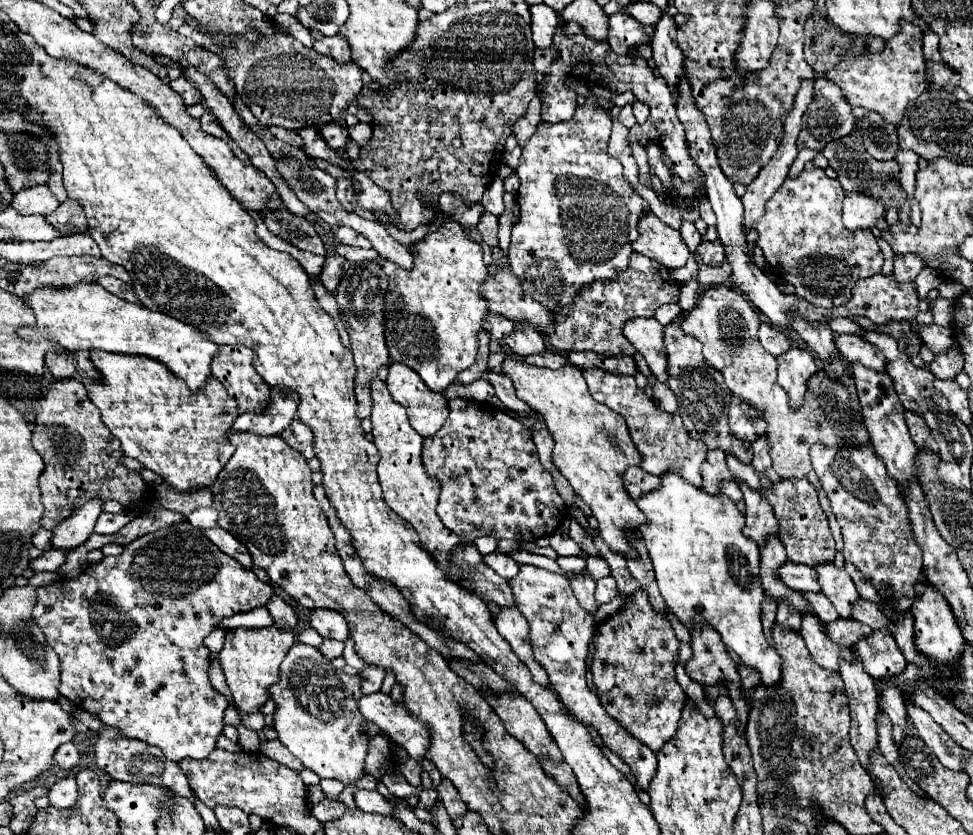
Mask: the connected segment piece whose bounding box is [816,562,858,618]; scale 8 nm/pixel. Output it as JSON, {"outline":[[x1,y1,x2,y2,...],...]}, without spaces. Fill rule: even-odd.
{"outline":[[816,564,818,580,822,592,832,600,836,610,840,612,842,618,852,618,850,610,854,600,858,598,858,592,854,588,852,578,846,574,846,570,836,568,836,564]]}

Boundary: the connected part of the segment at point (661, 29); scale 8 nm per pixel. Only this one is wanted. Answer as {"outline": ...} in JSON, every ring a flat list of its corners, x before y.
{"outline":[[662,12,662,18,654,24,654,34,650,38,656,68,660,76,666,80,674,98,678,98,678,82,680,82,680,76,684,74,684,54,678,48,676,30,678,26,674,18]]}

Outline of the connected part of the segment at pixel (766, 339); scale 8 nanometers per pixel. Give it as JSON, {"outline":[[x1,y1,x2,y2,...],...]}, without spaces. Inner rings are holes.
{"outline":[[760,324,758,338,760,338,760,344,772,356,782,356,782,352,786,352,788,346,790,346,790,340,788,340,786,332,780,330,780,328,772,328,772,324]]}

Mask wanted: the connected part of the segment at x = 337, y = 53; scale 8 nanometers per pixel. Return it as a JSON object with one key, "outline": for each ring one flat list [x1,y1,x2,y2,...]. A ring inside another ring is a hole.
{"outline":[[336,34,336,36,324,36,322,40,314,42,314,50,334,58,336,62,348,62,350,60,350,48,344,36]]}

